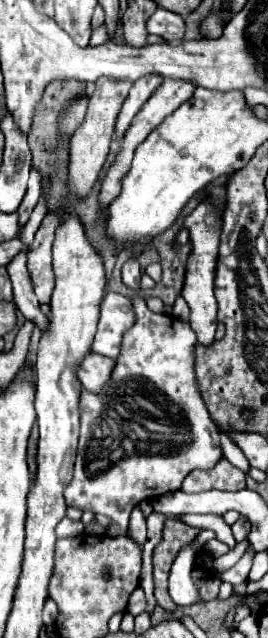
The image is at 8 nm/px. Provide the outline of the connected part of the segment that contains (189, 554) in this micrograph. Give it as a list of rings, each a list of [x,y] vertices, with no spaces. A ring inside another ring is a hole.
[[[201,530],[195,536],[193,544],[187,544],[179,550],[173,566],[171,566],[171,574],[169,574],[169,596],[173,598],[175,604],[195,604],[199,602],[199,594],[197,594],[197,586],[191,582],[191,570],[195,566],[195,558],[197,558],[197,550],[200,549],[205,542],[215,538],[215,533],[211,530]]]

